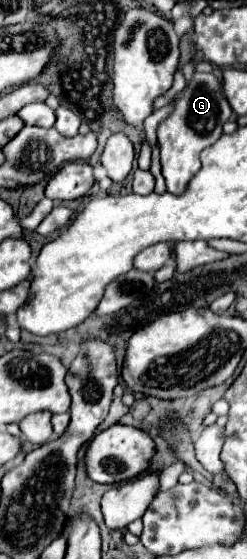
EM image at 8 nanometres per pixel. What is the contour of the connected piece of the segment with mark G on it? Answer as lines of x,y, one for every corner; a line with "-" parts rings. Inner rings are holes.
195,71
189,85
175,101
175,107
169,113
169,117
165,117
157,127
163,177
167,181
169,193
179,195
187,187
189,179
201,169
199,153
205,147
213,145
223,135
223,123
227,123
229,117
231,117
231,107
223,97
221,81
213,73

